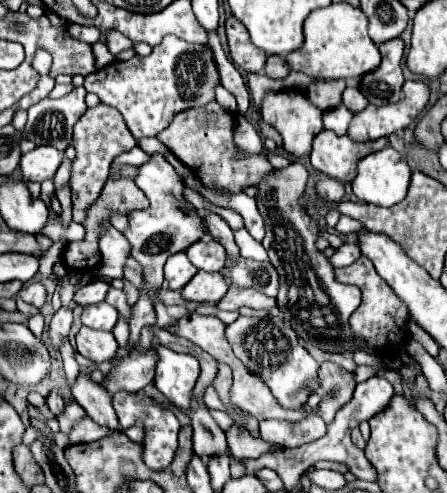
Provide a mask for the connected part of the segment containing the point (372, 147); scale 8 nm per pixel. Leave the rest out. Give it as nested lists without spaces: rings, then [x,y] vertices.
[[[323,130],[313,140],[311,164],[315,170],[337,178],[341,182],[351,182],[357,176],[357,162],[367,154],[387,146],[387,138],[371,142],[353,142],[347,136],[337,136],[331,130]]]

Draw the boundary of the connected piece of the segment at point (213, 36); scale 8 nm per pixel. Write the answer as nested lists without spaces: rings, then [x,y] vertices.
[[[209,32],[207,36],[209,36],[209,46],[211,46],[213,54],[215,54],[217,66],[219,66],[221,84],[223,84],[229,92],[233,92],[233,96],[235,96],[239,108],[239,115],[246,116],[247,112],[245,112],[245,110],[248,110],[250,106],[248,87],[241,74],[237,72],[237,68],[227,60],[227,56],[225,56],[221,44],[219,44],[219,36],[217,36],[217,32]]]

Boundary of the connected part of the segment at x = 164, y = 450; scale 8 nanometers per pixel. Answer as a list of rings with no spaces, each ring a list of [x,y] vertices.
[[[117,392],[113,396],[113,408],[117,412],[117,418],[119,418],[119,424],[123,428],[129,428],[131,424],[135,422],[143,422],[145,424],[145,440],[143,440],[143,458],[145,458],[145,464],[153,470],[163,470],[171,464],[173,460],[173,454],[177,450],[177,432],[179,432],[179,422],[175,418],[175,414],[167,408],[161,408],[159,404],[155,404],[149,396],[145,396],[143,392]]]

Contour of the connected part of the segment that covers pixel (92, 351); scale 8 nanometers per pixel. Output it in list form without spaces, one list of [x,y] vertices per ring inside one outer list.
[[[83,326],[77,332],[77,352],[95,360],[97,364],[105,360],[113,360],[117,354],[117,340],[113,332],[103,332],[103,330],[91,330]]]

